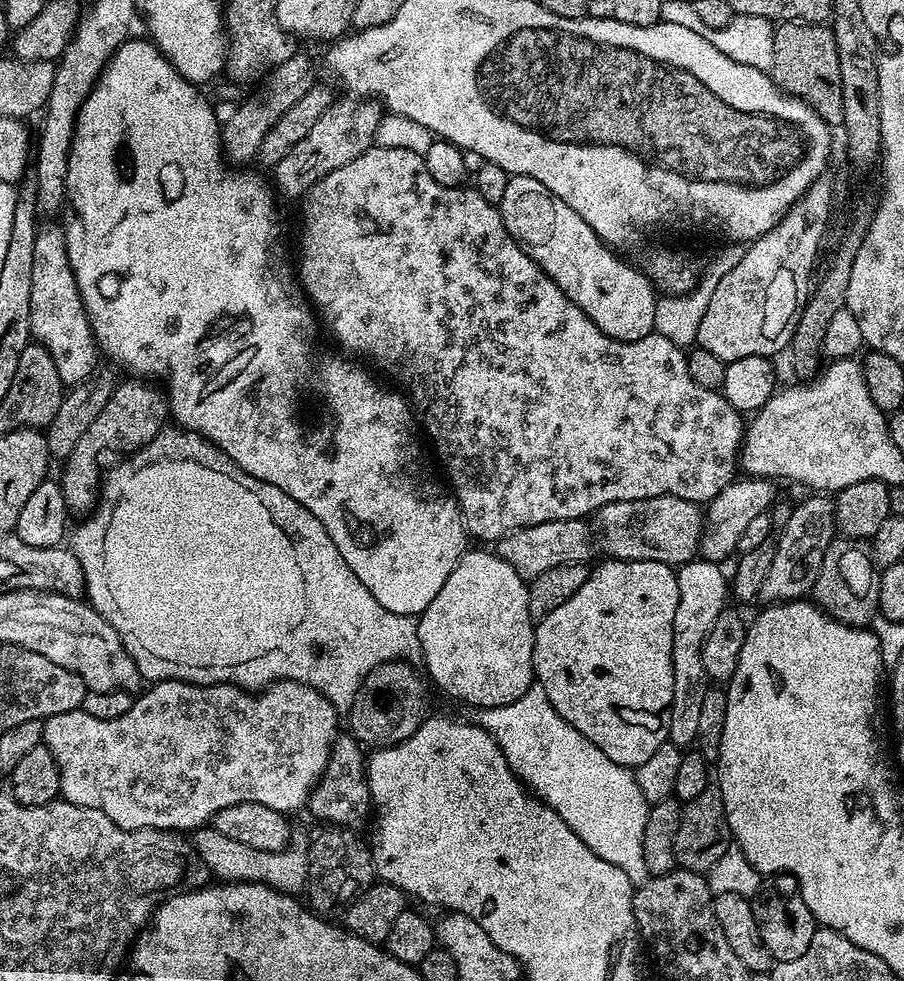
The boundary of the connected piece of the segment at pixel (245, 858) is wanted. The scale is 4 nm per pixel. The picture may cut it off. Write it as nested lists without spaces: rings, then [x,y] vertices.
[[[209,834],[204,840],[204,853],[199,853],[198,860],[205,864],[210,871],[213,872],[213,877],[219,878],[224,882],[243,882],[245,884],[265,884],[268,888],[277,888],[280,892],[296,894],[308,883],[308,854],[305,845],[302,843],[293,843],[291,847],[283,852],[259,852],[242,842],[234,842],[234,838],[226,838]]]

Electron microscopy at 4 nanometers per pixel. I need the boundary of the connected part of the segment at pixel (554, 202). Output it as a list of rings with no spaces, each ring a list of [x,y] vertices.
[[[509,176],[506,182],[506,195],[498,205],[500,216],[506,230],[518,242],[520,249],[526,253],[543,270],[548,277],[606,334],[615,340],[641,340],[654,332],[654,306],[658,299],[657,289],[639,267],[631,268],[624,260],[615,256],[613,249],[601,240],[600,235],[586,223],[562,198],[558,198],[542,182],[534,182],[529,176]]]

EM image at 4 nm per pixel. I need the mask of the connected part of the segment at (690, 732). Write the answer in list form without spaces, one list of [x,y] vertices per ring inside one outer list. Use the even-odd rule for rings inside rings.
[[[693,558],[679,565],[678,610],[674,610],[674,642],[672,643],[672,665],[674,666],[674,698],[666,713],[668,740],[687,749],[695,745],[698,736],[698,717],[702,711],[702,698],[710,687],[710,681],[702,666],[702,646],[710,626],[714,626],[718,614],[730,600],[730,580],[719,563],[703,558]]]

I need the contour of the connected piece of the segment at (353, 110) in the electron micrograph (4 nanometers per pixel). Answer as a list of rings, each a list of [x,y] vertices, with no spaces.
[[[345,97],[333,101],[308,135],[294,146],[294,150],[290,150],[290,154],[286,154],[286,158],[282,158],[282,162],[276,164],[274,188],[279,195],[281,192],[284,196],[303,197],[308,189],[326,178],[326,174],[346,166],[346,162],[354,162],[358,154],[373,147],[379,122],[384,115],[383,107],[374,100]]]

